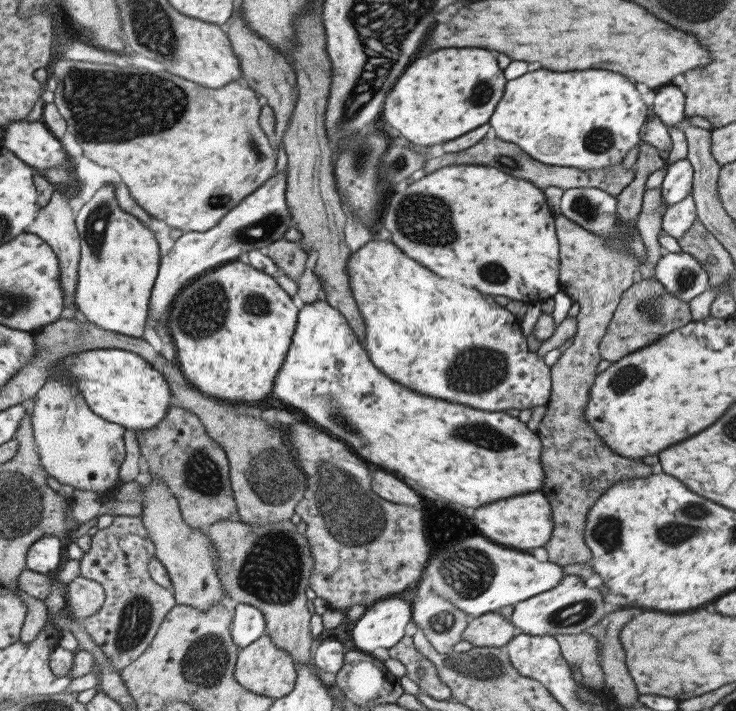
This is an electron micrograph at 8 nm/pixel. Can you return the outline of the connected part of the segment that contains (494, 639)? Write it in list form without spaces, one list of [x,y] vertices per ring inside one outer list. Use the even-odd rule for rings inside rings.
[[[492,611],[470,619],[462,639],[479,648],[500,648],[516,636],[515,626],[500,613]]]

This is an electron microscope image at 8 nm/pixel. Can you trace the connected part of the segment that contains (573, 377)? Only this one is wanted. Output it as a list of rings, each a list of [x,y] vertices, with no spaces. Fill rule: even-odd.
[[[560,215],[555,219],[559,240],[559,283],[563,291],[578,301],[577,332],[574,342],[564,350],[551,367],[551,395],[537,435],[542,443],[541,463],[545,477],[541,493],[546,495],[552,509],[554,528],[550,540],[543,546],[548,560],[561,567],[590,562],[592,553],[585,543],[587,514],[594,503],[616,483],[652,474],[652,468],[642,460],[634,460],[610,451],[597,432],[583,417],[590,387],[598,376],[602,336],[606,334],[621,296],[634,284],[639,266],[628,249],[616,249],[603,242],[596,233],[582,228]]]

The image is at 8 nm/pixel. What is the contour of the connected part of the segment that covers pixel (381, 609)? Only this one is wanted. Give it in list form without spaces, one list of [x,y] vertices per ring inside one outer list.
[[[397,596],[380,599],[356,621],[351,631],[352,640],[358,650],[367,654],[376,648],[392,648],[402,640],[410,620],[411,603]]]

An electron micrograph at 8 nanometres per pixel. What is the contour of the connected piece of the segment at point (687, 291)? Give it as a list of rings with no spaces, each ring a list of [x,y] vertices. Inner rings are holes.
[[[664,252],[655,266],[655,279],[676,298],[690,301],[711,288],[708,272],[687,252]]]

